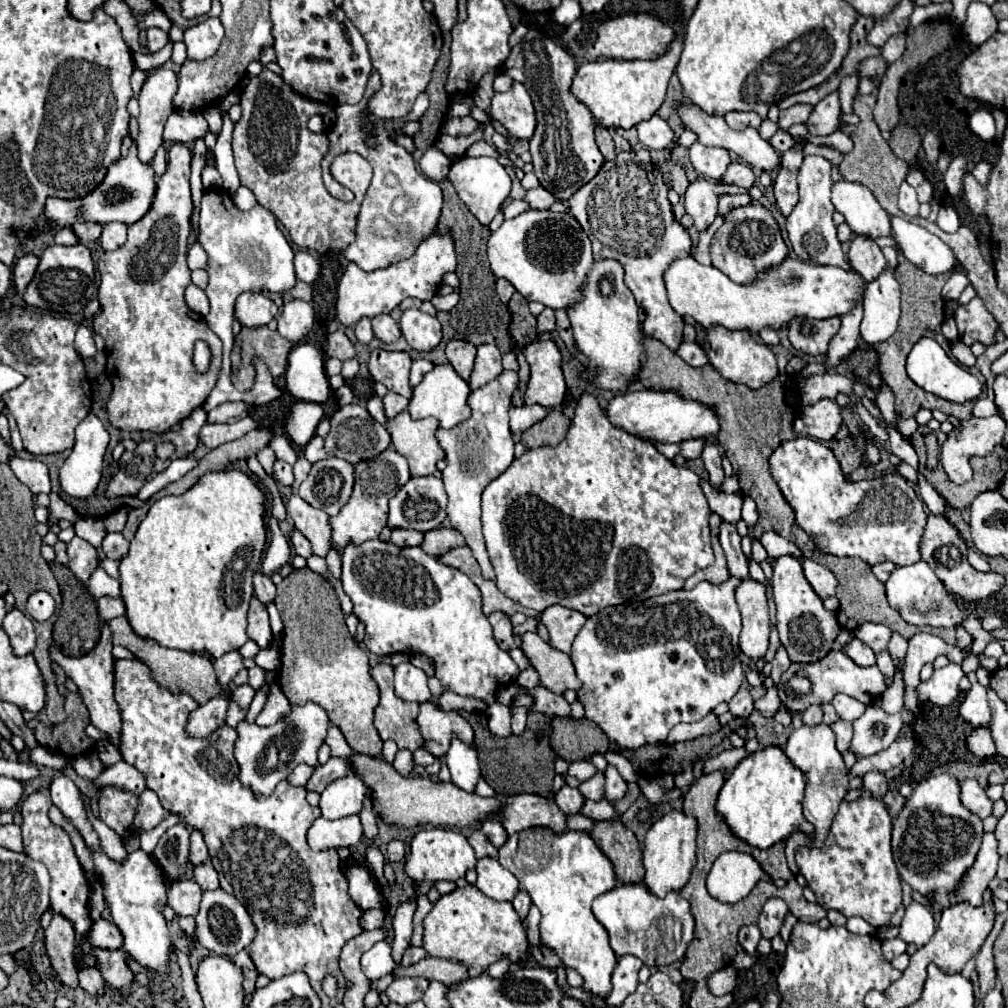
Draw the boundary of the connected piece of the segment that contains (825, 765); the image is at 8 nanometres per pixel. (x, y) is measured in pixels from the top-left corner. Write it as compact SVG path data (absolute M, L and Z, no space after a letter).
M802 724L800 728L796 728L786 744L786 756L792 760L792 764L796 768L800 768L806 774L806 792L804 792L804 818L814 824L814 834L804 834L804 832L792 832L784 844L786 844L786 858L790 864L790 870L794 874L798 874L796 862L794 862L794 852L798 846L822 846L830 824L838 812L838 804L840 800L846 796L848 792L848 768L844 766L842 754L836 750L834 746L834 732L828 724L816 724L816 726L808 726Z

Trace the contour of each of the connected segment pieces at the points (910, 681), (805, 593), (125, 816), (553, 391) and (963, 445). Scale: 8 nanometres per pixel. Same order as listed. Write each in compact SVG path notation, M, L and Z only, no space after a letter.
M914 634L908 640L908 654L904 664L904 710L912 712L918 708L916 688L920 684L920 668L926 662L934 662L938 656L948 656L950 662L962 664L964 658L972 656L972 652L964 652L958 646L946 644L940 636L934 634Z
M780 556L774 566L774 600L776 600L776 628L780 634L780 642L788 652L790 662L794 664L810 664L822 660L836 642L836 636L840 632L840 624L836 620L834 612L824 610L822 600L816 596L808 580L804 578L800 560L794 556Z
M102 786L98 810L104 824L108 824L118 836L128 838L130 832L134 832L134 812L138 810L138 796L118 786Z
M552 340L532 342L524 348L530 364L530 382L524 394L526 404L558 408L566 398L566 380L562 374L562 354Z
M1002 416L970 418L962 422L962 428L954 428L948 434L940 450L940 460L946 474L954 484L964 484L972 478L968 460L972 456L986 456L994 446L1002 444L1006 434L1006 422Z

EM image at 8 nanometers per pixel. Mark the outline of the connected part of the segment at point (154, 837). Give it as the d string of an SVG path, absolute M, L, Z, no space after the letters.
M170 814L160 826L156 826L154 830L150 830L150 832L142 832L140 834L140 848L144 850L144 852L152 852L154 848L156 848L156 844L158 844L158 840L160 840L160 836L170 828L170 826L174 826L174 824L180 824L182 822L182 816L174 816L174 814Z

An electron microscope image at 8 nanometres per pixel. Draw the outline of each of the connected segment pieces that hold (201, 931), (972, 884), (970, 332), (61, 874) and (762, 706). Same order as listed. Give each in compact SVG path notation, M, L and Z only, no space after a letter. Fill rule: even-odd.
M222 888L204 892L202 902L200 902L200 912L196 916L196 934L198 934L198 942L204 948L208 948L210 952L218 956L232 958L236 952L252 944L254 932L256 928L254 928L254 922L250 920L250 914L246 912L246 906L234 894L228 894Z
M984 834L980 852L976 856L974 866L966 872L960 892L956 896L956 892L950 896L950 902L970 902L972 906L982 904L982 894L988 888L988 882L996 876L996 868L998 868L998 840L994 834Z
M972 298L966 306L960 306L954 314L954 320L958 324L960 340L966 346L972 346L974 342L980 342L984 346L996 344L996 332L998 322L990 312L986 312L986 306L982 304L982 298Z
M40 788L34 794L30 794L22 804L22 840L24 840L24 854L30 858L42 862L50 872L50 908L52 912L68 918L74 924L76 930L76 950L74 950L74 964L76 968L96 968L98 960L94 960L94 948L90 944L90 932L92 932L92 916L90 916L90 884L86 880L84 868L80 866L74 846L70 842L70 836L48 818L48 808L52 806L48 788ZM78 952L82 958L78 958Z
M768 688L766 696L764 696L764 698L760 698L760 700L756 700L756 702L754 702L754 706L756 706L756 710L760 710L760 712L762 712L764 716L768 716L768 718L772 718L772 714L774 714L778 708L784 708L784 706L782 706L782 702L778 700L776 688Z

